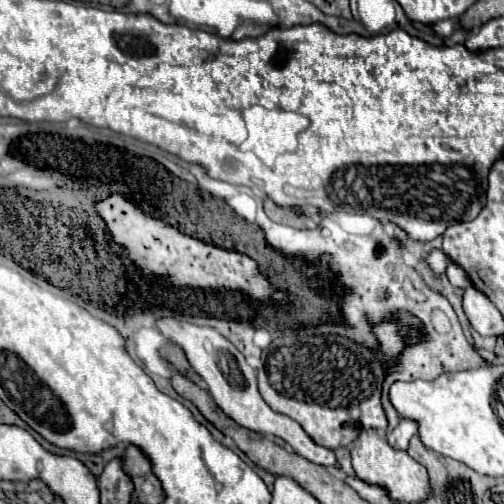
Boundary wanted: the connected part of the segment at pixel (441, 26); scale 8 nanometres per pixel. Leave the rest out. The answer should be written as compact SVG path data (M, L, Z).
M440 21L430 25L430 29L440 37L450 37L450 33L456 29L456 21Z

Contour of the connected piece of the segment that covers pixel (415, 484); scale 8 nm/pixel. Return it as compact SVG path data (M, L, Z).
M374 429L360 431L358 447L352 447L350 455L358 479L364 479L366 483L376 483L376 487L384 487L388 495L392 495L392 499L396 499L398 503L424 503L424 499L432 495L426 467L416 463L406 451L392 449L388 441Z

